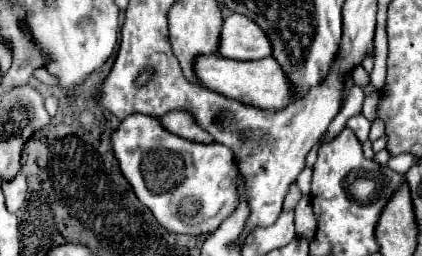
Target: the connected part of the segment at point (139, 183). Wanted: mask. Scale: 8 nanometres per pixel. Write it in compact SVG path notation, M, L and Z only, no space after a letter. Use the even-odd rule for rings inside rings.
M133 113L111 133L113 155L137 199L151 209L171 233L213 233L239 205L237 165L233 151L221 143L193 143L165 131L159 119Z

